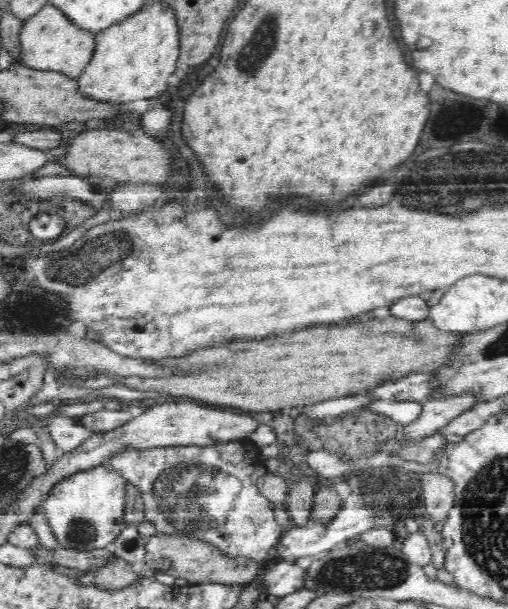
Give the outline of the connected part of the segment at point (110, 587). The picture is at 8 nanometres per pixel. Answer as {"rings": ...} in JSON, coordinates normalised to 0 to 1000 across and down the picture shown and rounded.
{"rings":[[[238,918],[222,920],[215,929],[189,936],[185,941],[183,964],[199,970],[232,970],[248,962],[258,962],[274,947],[254,926]]]}

